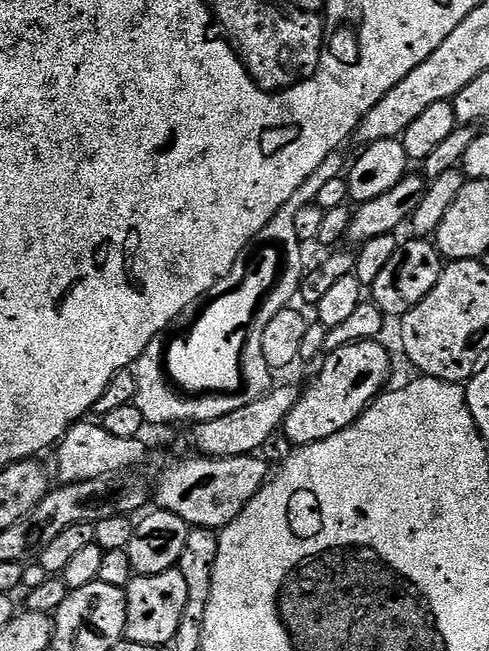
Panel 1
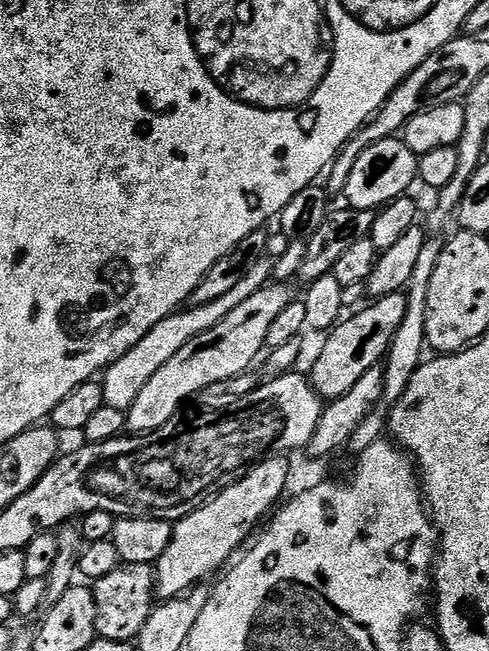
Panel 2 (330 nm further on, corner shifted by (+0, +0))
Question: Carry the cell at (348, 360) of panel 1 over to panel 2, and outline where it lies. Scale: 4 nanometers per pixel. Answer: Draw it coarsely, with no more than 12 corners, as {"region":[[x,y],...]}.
{"region":[[269,455],[175,521],[154,565],[161,601],[215,577],[281,503]]}

